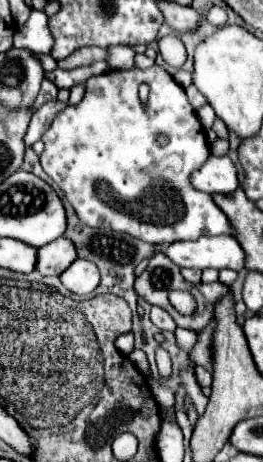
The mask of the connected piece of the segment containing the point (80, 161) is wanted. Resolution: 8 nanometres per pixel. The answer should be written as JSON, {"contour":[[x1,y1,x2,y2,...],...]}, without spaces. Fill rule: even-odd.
{"contour":[[152,66,148,70,140,70,140,68,130,68,130,70,110,70,110,72,104,72,100,76,92,76,88,82,86,82,86,92,84,92,84,98,80,100,80,104,76,106,66,106,64,112,58,112,54,122,50,124,50,128,44,132,42,136,42,142,44,142,44,152,40,156,40,162,42,162,42,168,44,172,60,186,60,190,64,192,64,196,68,198,68,202,72,204,72,208,76,210,78,218,92,226,92,228,112,228,116,232,124,232,124,234,130,234,138,240,144,240,148,244,170,244,170,242,176,242,176,240,196,240,200,236,234,236,234,228,232,224,228,222,226,214,214,204,212,196,210,194,204,194,204,192,198,192,190,186,188,178,190,174,200,168,206,158,210,156,210,148,208,148,208,142,206,142,206,134,204,134,204,128,194,112,194,108,190,106,188,98,186,98,186,92,180,84,174,82,174,78,170,76,170,72,164,68,164,66],[142,82,148,82,150,86,150,98,148,98,148,106,144,108,140,104,140,98,138,98,138,86],[158,134,166,134,170,140,168,140,168,146,160,148,156,144,156,136]]}

